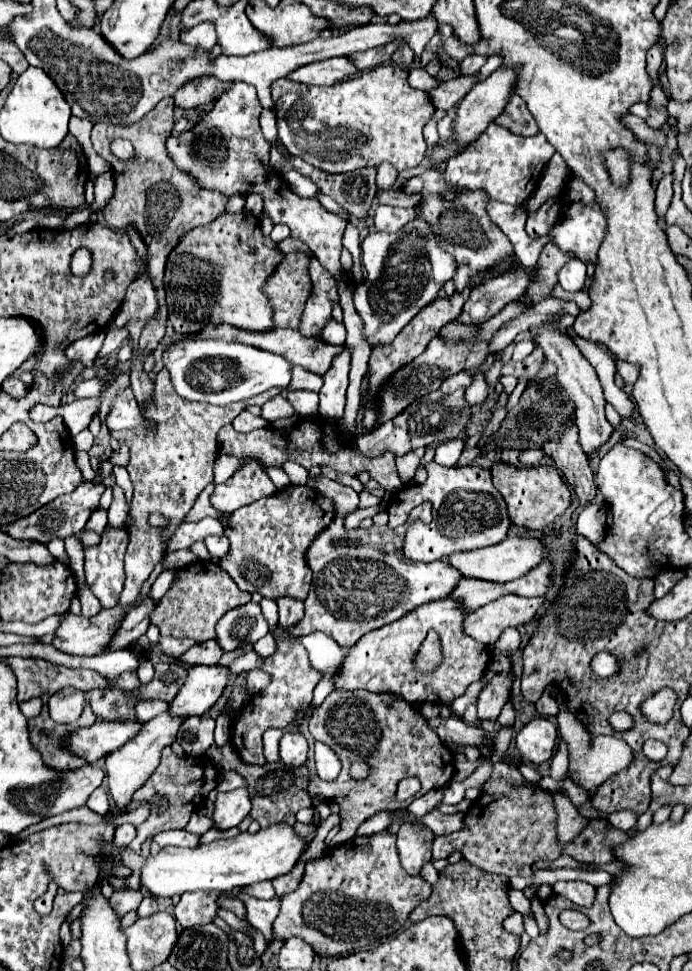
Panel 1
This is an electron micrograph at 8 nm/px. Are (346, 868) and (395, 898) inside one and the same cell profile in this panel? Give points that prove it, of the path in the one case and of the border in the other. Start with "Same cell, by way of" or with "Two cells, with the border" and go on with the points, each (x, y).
Same cell, by way of (363, 880), (363, 898)

